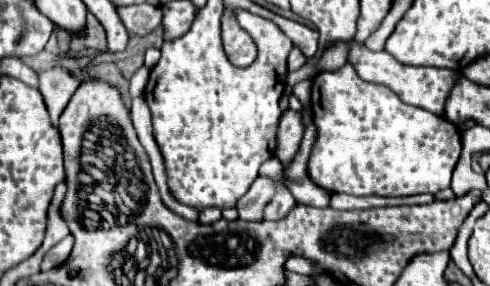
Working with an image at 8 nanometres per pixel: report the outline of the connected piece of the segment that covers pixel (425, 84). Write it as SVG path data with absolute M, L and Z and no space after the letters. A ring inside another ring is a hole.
M351 41L351 51L349 51L349 59L359 77L365 81L373 81L373 83L381 83L391 87L391 91L395 91L399 95L399 99L407 105L415 105L421 107L425 111L431 111L439 117L445 115L445 101L451 95L451 89L455 87L457 79L459 79L459 71L451 71L451 69L437 69L437 67L413 67L413 65L403 65L399 61L395 61L389 53L385 51L369 51L365 45Z

